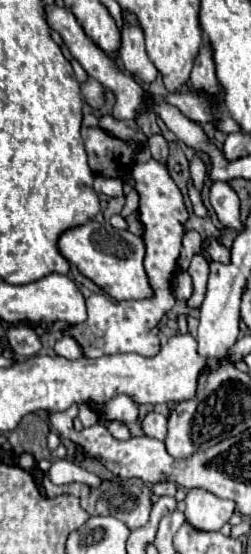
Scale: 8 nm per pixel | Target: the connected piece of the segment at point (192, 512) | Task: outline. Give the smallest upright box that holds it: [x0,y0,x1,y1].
[185,489,235,531]

